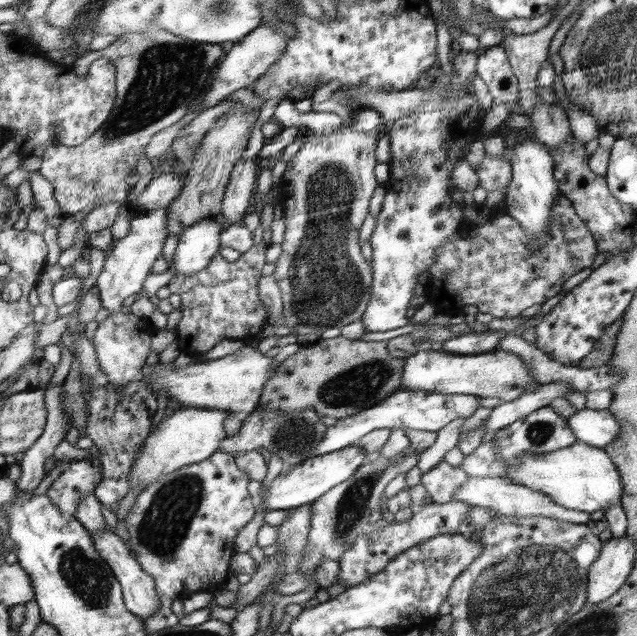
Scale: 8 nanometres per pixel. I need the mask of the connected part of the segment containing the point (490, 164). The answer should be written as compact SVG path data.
M485 155L475 171L478 174L480 187L484 187L487 192L509 188L513 178L510 162L496 157L492 158L489 155Z

